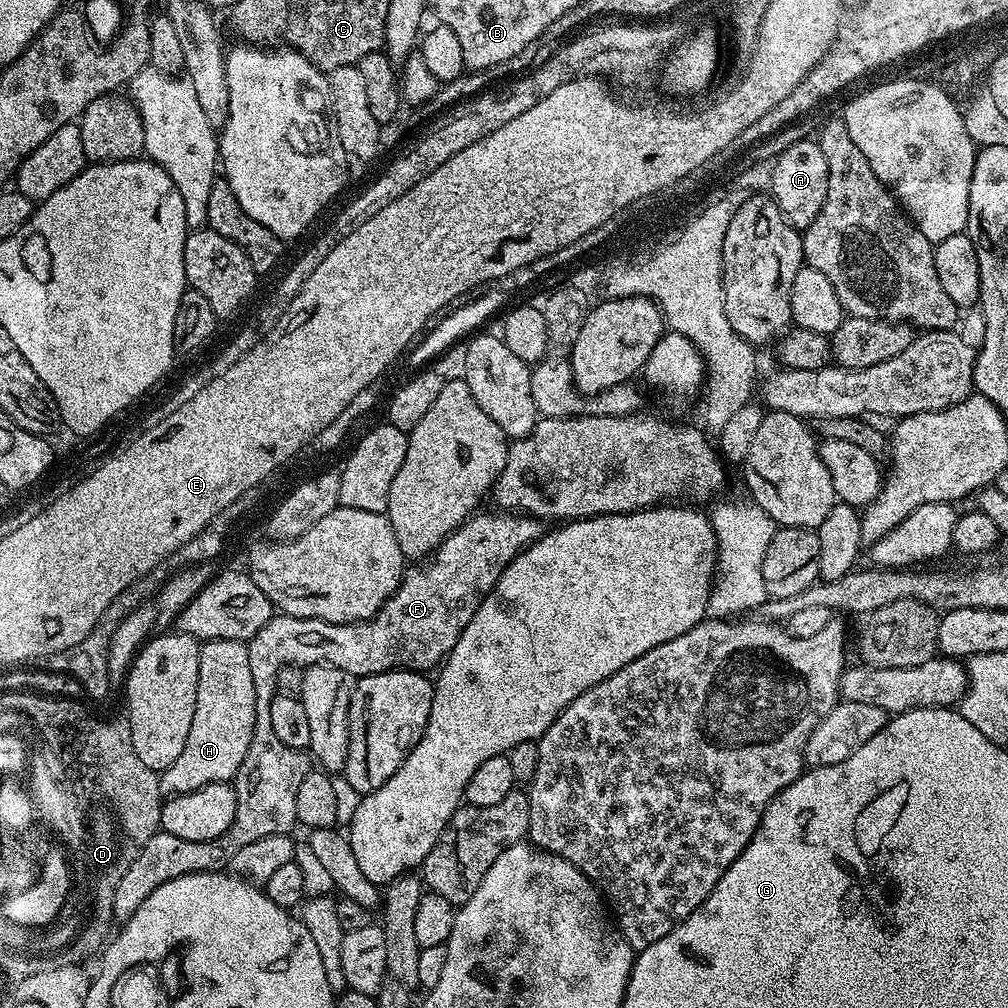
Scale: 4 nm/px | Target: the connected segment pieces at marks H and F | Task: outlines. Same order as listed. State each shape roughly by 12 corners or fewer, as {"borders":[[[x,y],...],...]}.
{"borders":[[[243,640],[200,646],[186,746],[164,798],[235,777],[256,732]],[[473,515],[380,608],[413,672],[454,650],[537,517]]]}

